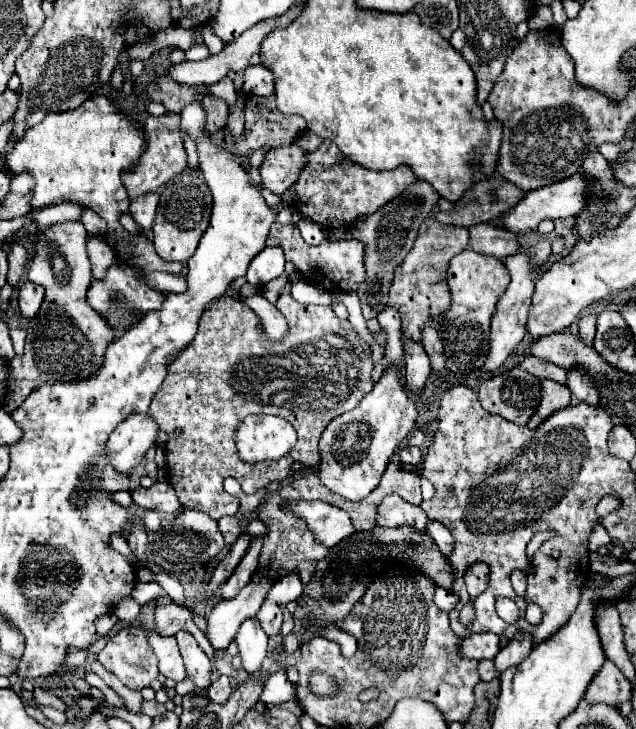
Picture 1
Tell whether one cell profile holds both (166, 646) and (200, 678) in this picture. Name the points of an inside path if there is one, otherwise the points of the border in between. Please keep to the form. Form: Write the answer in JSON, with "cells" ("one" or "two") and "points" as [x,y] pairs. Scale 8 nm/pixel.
{"cells":"two","points":[[176,636],[178,647],[180,648],[180,653],[182,654],[182,659],[186,668],[187,675],[187,677],[183,681],[177,682]]}

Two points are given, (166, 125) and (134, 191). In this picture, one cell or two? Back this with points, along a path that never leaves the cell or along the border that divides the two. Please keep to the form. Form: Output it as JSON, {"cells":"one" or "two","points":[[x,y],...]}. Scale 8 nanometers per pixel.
{"cells":"one","points":[[148,176],[143,187]]}

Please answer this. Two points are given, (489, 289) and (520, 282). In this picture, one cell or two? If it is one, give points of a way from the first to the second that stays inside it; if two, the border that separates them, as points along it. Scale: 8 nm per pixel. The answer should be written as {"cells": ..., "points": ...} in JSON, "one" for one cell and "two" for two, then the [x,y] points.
{"cells":"two","points":[[483,369],[489,353],[491,320],[496,312],[498,301],[508,288],[511,279],[508,268],[504,265],[503,260]]}

